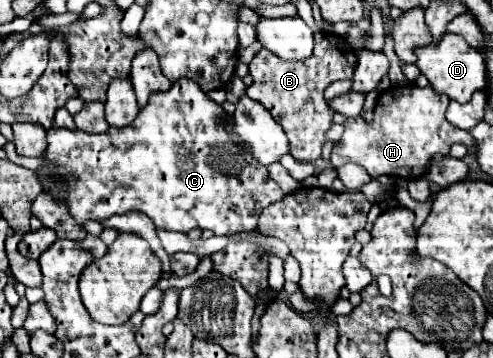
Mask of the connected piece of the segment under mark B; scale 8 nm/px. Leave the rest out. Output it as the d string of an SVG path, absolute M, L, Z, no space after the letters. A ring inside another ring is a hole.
M319 31L315 35L315 51L304 61L283 61L277 55L269 55L269 51L259 51L251 65L249 73L253 75L253 85L247 87L247 97L261 103L271 117L283 127L291 155L297 161L317 161L321 157L321 147L325 143L325 131L331 127L333 111L323 97L323 91L335 79L347 79L353 75L357 55L353 47L343 39L327 31Z

